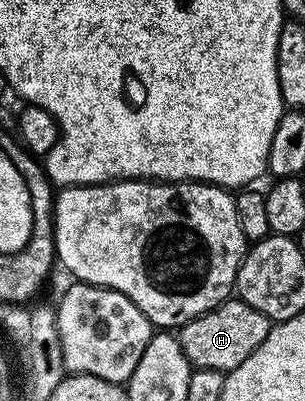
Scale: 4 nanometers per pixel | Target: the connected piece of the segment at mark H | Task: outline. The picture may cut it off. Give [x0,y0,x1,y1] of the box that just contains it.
[179,300,270,372]

